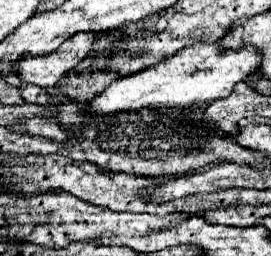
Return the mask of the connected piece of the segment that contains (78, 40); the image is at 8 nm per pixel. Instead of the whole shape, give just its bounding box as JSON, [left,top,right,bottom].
[20,32,102,88]

